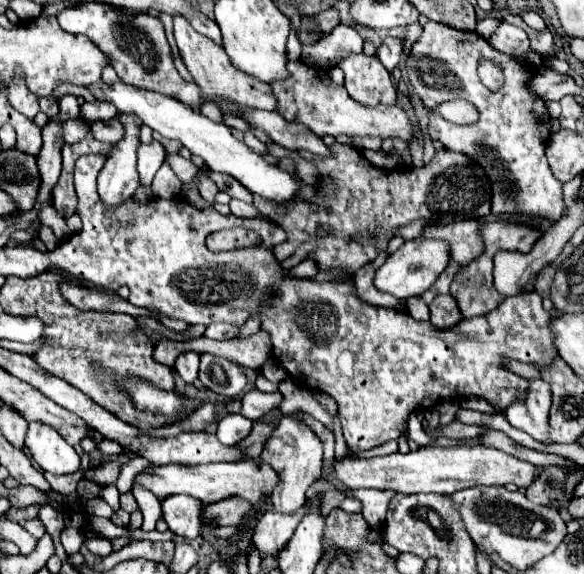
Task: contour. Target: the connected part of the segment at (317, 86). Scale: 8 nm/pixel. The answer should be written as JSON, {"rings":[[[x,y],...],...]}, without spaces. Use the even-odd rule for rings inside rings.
{"rings":[[[290,61],[288,71],[290,71],[288,79],[272,83],[274,95],[278,99],[276,111],[286,121],[302,123],[320,137],[324,137],[324,135],[336,137],[336,135],[344,133],[350,137],[380,137],[380,139],[398,137],[398,139],[410,143],[412,121],[408,119],[404,109],[394,107],[394,105],[378,105],[372,109],[368,109],[364,105],[356,105],[356,101],[352,101],[348,97],[348,93],[342,85],[334,85],[324,71],[322,71],[322,81],[320,81],[318,71],[314,67],[308,67],[302,61]]]}

